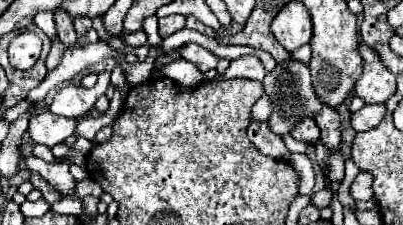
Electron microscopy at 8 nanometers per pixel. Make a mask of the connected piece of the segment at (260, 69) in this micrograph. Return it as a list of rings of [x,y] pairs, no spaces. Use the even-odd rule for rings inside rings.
[[[241,56],[237,60],[231,60],[229,68],[223,74],[215,76],[217,82],[221,82],[225,78],[251,78],[251,80],[263,82],[265,66],[257,56]]]

